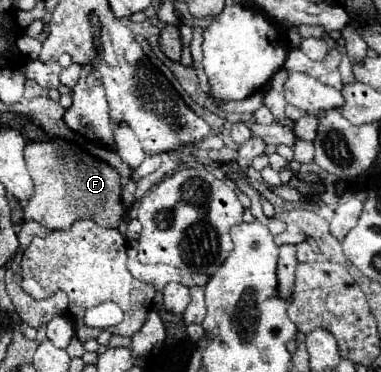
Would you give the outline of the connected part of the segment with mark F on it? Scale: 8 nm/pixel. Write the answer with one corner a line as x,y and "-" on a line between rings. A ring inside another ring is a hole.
53,138
47,142
31,142
25,146
27,170
35,182
35,194
23,208
25,220
35,220
49,230
67,230
79,218
95,220
101,226
117,226
125,208
121,200
119,172
111,168
107,162
89,158
85,152
79,154
77,158
79,164
73,164
75,150
71,148
73,144
69,144
63,138
-
67,152
73,152
73,154
67,154
-
67,174
71,176
69,180
67,180

